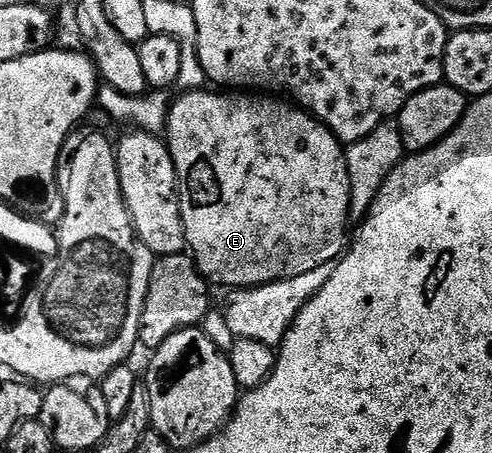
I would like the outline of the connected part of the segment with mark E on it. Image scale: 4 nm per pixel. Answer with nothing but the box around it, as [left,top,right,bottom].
[165,89,351,289]

